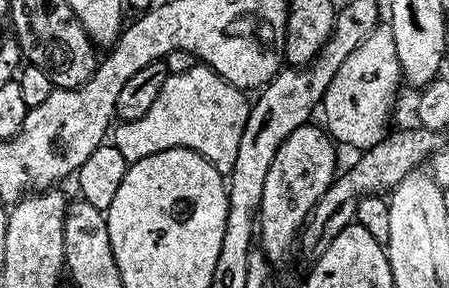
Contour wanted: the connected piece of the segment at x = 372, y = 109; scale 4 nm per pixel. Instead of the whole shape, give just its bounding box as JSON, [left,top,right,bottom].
[322,26,402,150]

